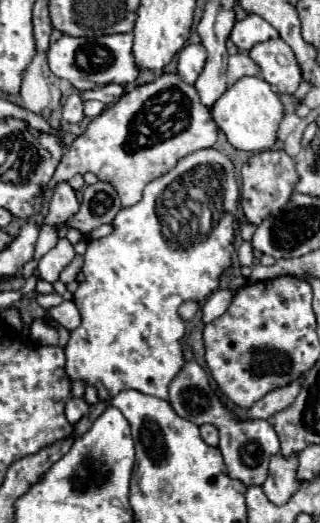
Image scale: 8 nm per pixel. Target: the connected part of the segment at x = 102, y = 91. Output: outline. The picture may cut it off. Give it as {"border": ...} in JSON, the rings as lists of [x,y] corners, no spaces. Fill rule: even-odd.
{"border":[[[107,84],[107,86],[103,86],[103,88],[83,92],[83,102],[87,102],[87,100],[101,100],[101,102],[113,104],[123,92],[125,92],[123,86],[119,86],[119,84]]]}

